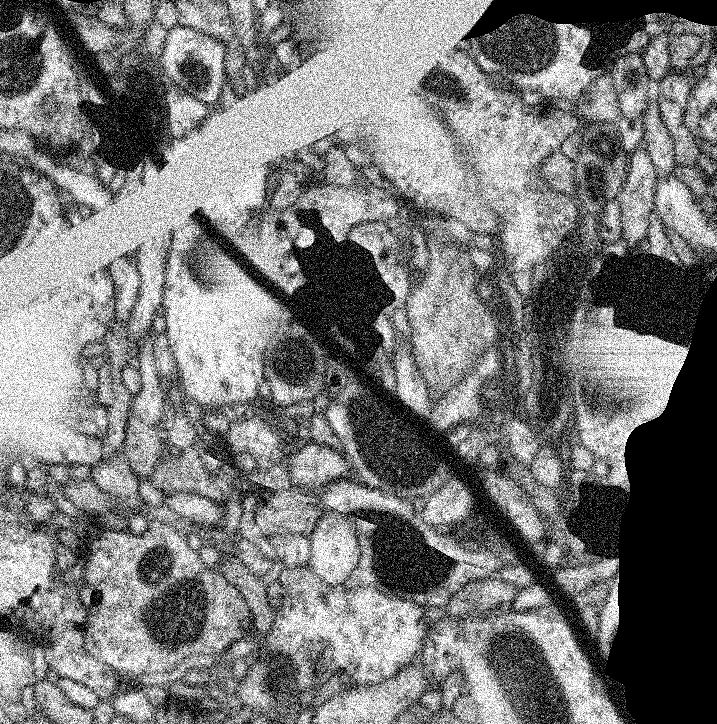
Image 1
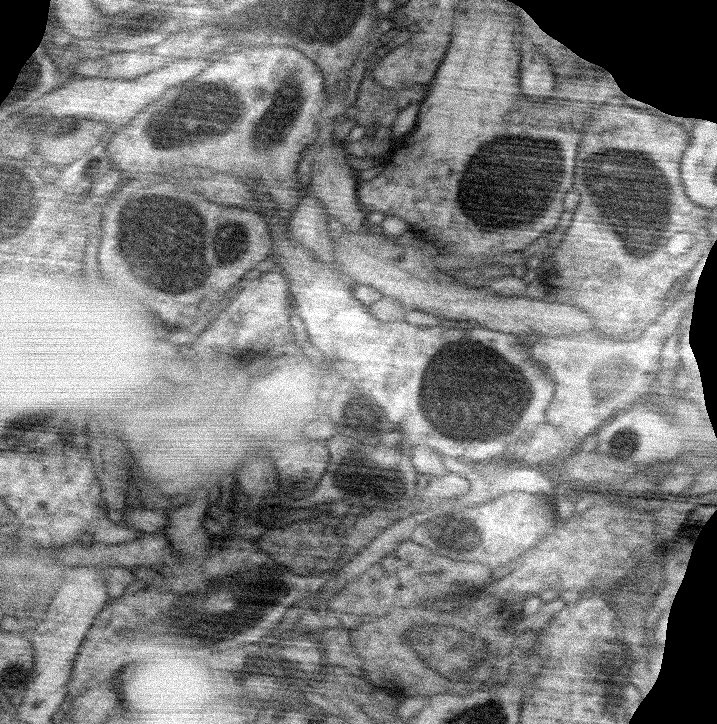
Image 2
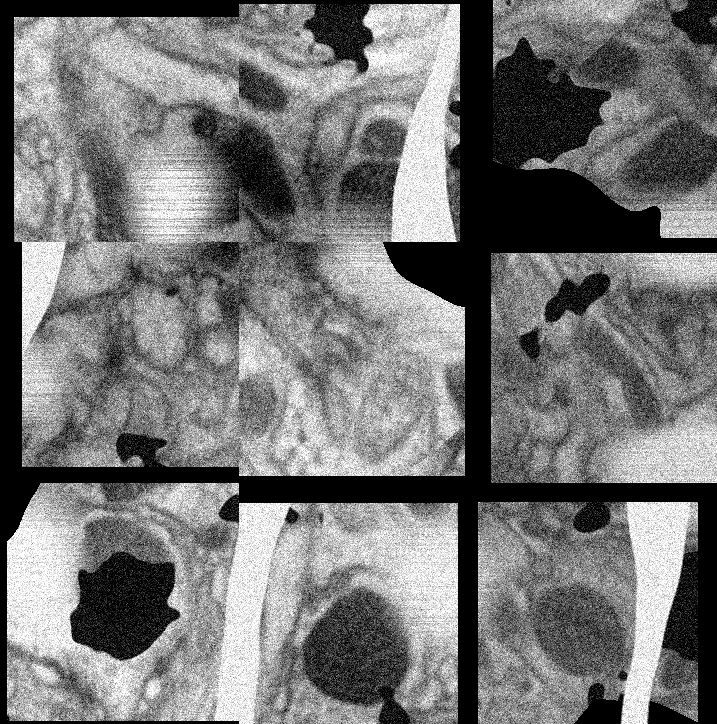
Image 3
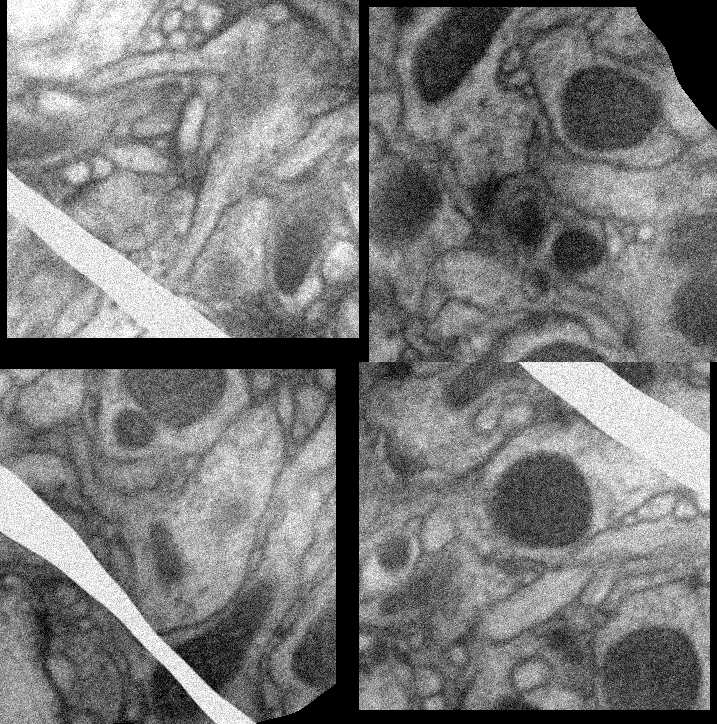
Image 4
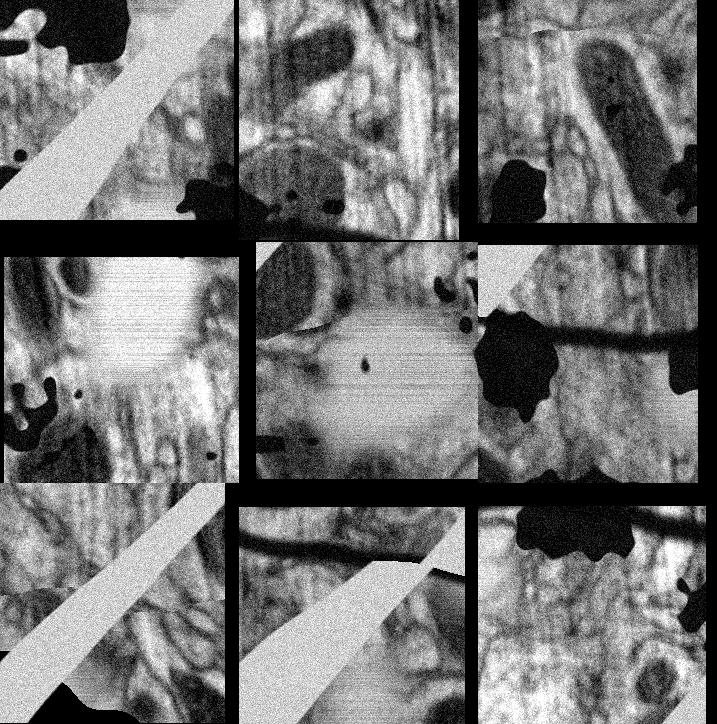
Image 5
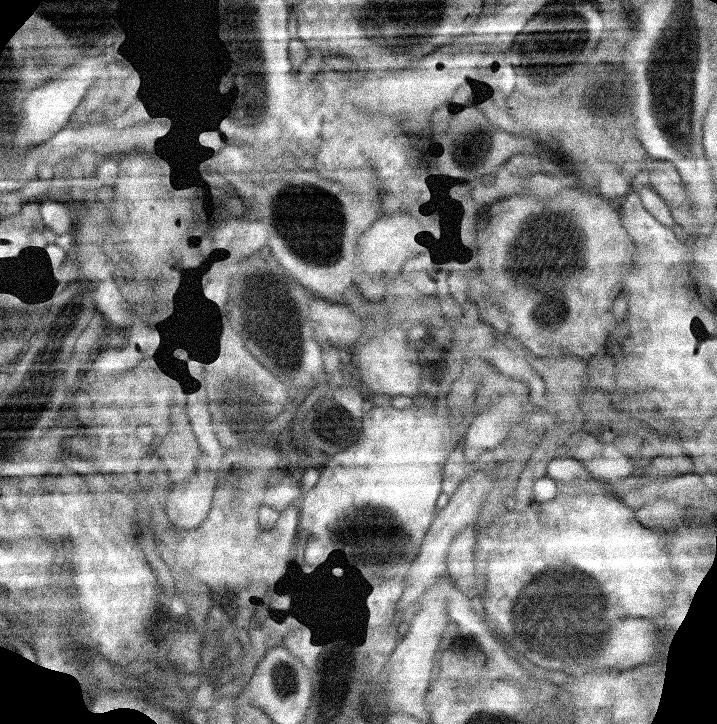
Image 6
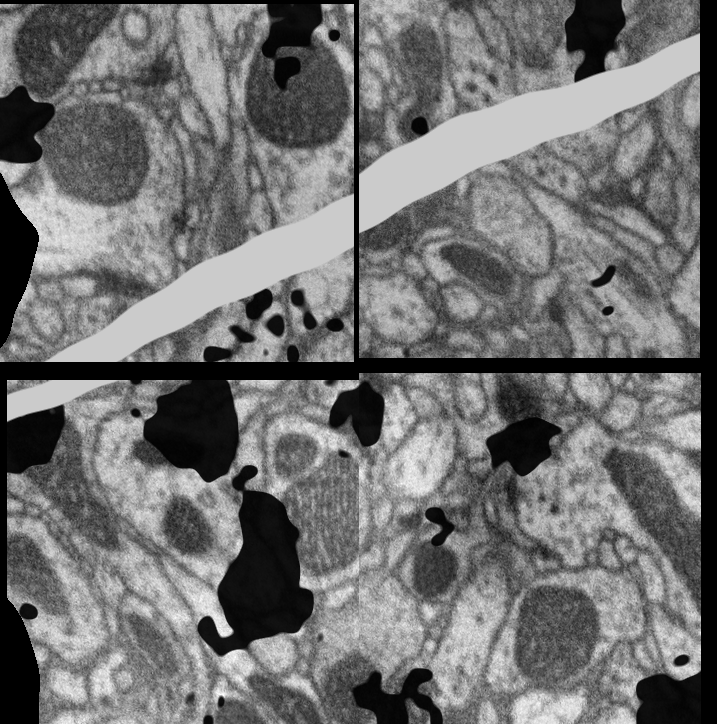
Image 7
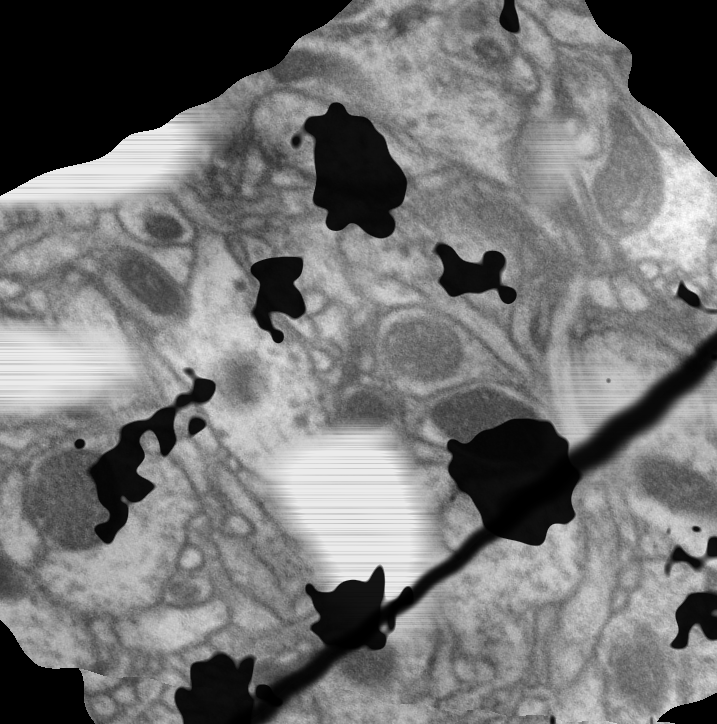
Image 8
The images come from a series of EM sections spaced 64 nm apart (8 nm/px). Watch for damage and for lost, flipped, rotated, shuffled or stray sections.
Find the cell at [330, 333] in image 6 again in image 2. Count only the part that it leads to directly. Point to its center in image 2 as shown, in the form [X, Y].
[255, 480]

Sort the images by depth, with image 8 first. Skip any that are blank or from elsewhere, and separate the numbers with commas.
8, 1, 6, 5, 4, 7, 3, 2

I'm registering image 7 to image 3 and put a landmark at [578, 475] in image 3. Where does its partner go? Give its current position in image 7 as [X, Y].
[601, 391]

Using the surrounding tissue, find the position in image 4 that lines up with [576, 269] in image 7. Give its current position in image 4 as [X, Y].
[257, 173]

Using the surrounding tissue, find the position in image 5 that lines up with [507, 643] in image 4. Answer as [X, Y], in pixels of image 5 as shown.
[394, 84]

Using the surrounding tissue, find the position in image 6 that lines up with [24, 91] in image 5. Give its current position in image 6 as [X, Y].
[136, 544]

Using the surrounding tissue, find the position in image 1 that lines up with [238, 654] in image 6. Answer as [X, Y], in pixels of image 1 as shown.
[246, 79]

